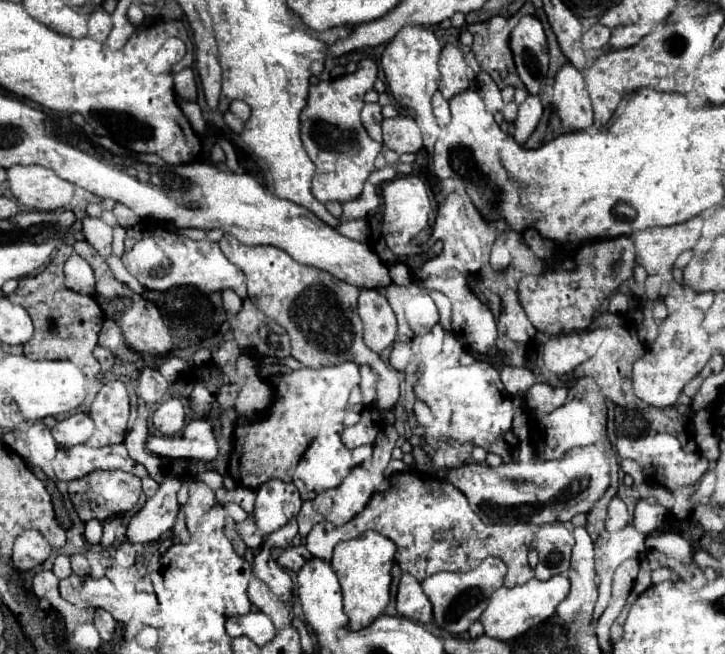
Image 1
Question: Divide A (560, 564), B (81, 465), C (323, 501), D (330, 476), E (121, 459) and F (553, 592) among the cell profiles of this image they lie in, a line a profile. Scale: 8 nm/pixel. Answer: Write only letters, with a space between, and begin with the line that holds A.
A
B E
C
D
F

